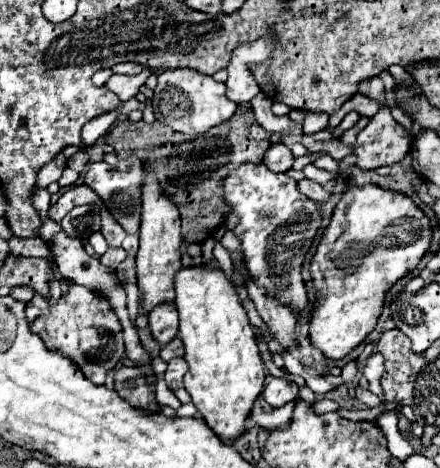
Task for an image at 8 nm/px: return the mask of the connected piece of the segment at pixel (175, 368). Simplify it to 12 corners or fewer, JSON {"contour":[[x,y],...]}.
{"contour":[[183,358],[167,362],[165,382],[183,402],[191,402],[183,388],[187,362]]}

